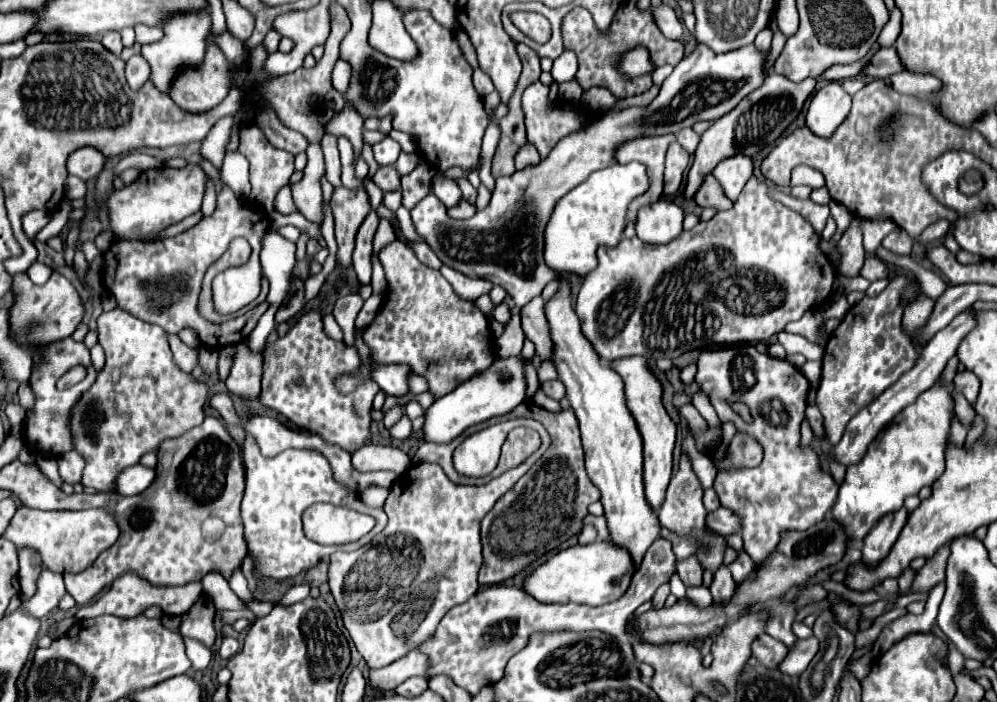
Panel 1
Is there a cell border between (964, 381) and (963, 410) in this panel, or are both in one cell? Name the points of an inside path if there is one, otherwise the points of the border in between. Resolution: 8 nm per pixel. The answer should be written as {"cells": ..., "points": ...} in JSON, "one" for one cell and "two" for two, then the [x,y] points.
{"cells":"two","points":[[953,384],[954,387],[964,396],[964,399],[966,399],[966,401],[972,407],[974,407]]}

